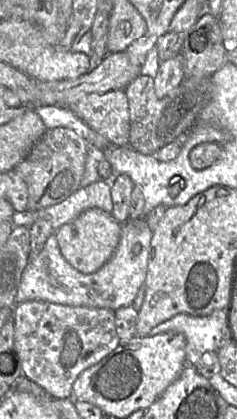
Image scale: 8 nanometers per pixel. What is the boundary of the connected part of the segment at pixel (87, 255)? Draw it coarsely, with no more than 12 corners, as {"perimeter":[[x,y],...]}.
{"perimeter":[[89,208],[58,230],[62,256],[89,274],[113,255],[121,224]]}

